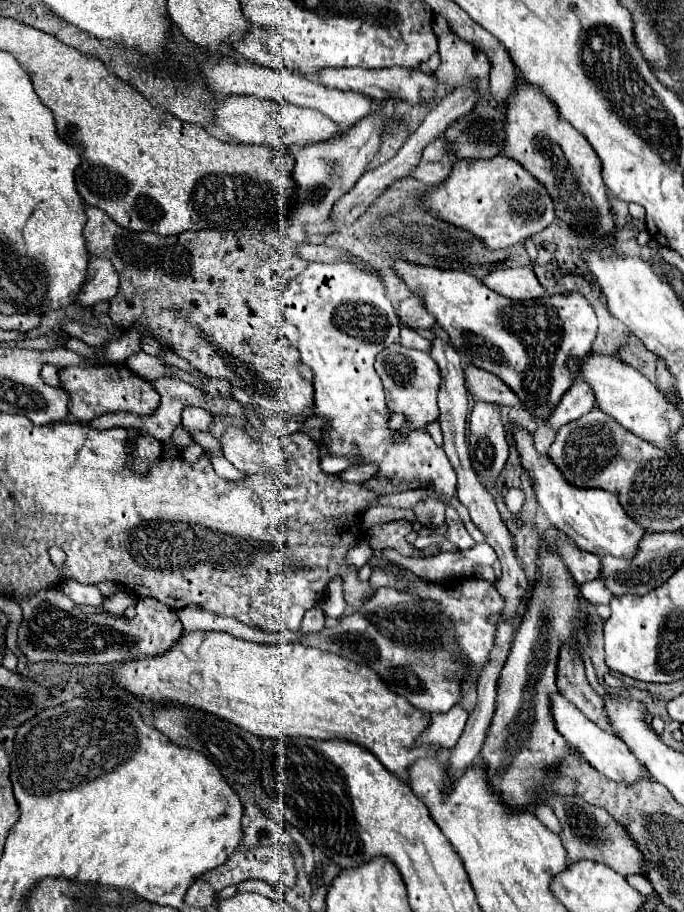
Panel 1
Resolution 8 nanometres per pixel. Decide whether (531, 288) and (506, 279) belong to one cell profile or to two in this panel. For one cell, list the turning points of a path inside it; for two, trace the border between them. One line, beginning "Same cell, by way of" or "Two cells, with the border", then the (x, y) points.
Same cell, by way of (531, 287)

